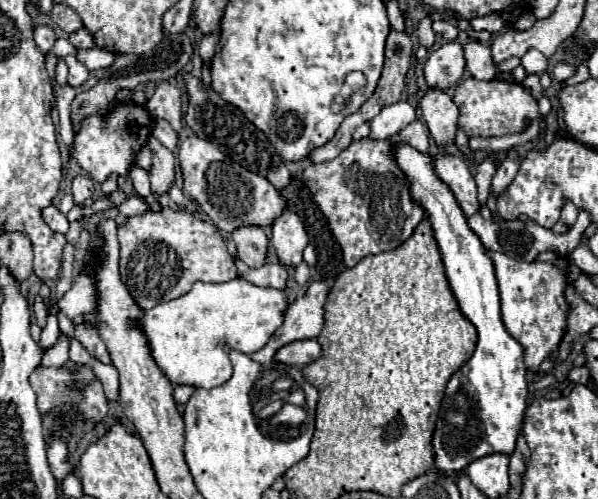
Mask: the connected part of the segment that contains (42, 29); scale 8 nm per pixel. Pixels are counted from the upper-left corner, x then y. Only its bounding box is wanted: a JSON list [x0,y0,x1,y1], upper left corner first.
[34,26,56,54]

